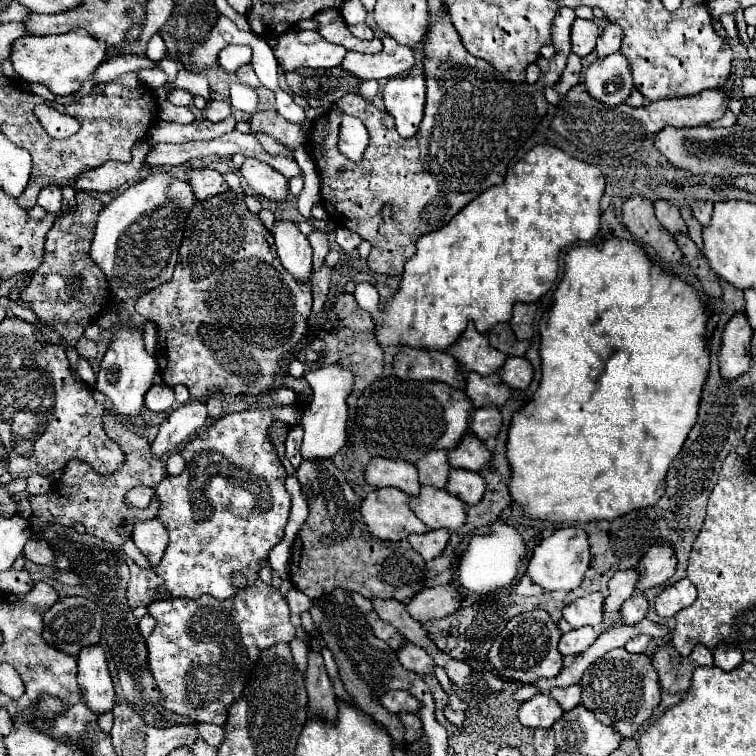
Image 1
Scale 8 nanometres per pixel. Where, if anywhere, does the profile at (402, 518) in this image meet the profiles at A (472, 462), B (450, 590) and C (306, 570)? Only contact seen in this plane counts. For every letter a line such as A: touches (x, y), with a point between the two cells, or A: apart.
A: apart
B: apart
C: touches (370, 530)

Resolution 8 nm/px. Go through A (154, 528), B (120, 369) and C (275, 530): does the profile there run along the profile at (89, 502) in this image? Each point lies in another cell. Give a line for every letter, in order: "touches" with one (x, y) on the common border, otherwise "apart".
A: touches (140, 521)
B: touches (117, 413)
C: touches (158, 507)

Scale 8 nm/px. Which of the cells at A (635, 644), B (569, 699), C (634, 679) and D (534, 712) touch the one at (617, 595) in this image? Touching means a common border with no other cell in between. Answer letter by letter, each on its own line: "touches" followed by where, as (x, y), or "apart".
A: apart
B: apart
C: apart
D: apart

